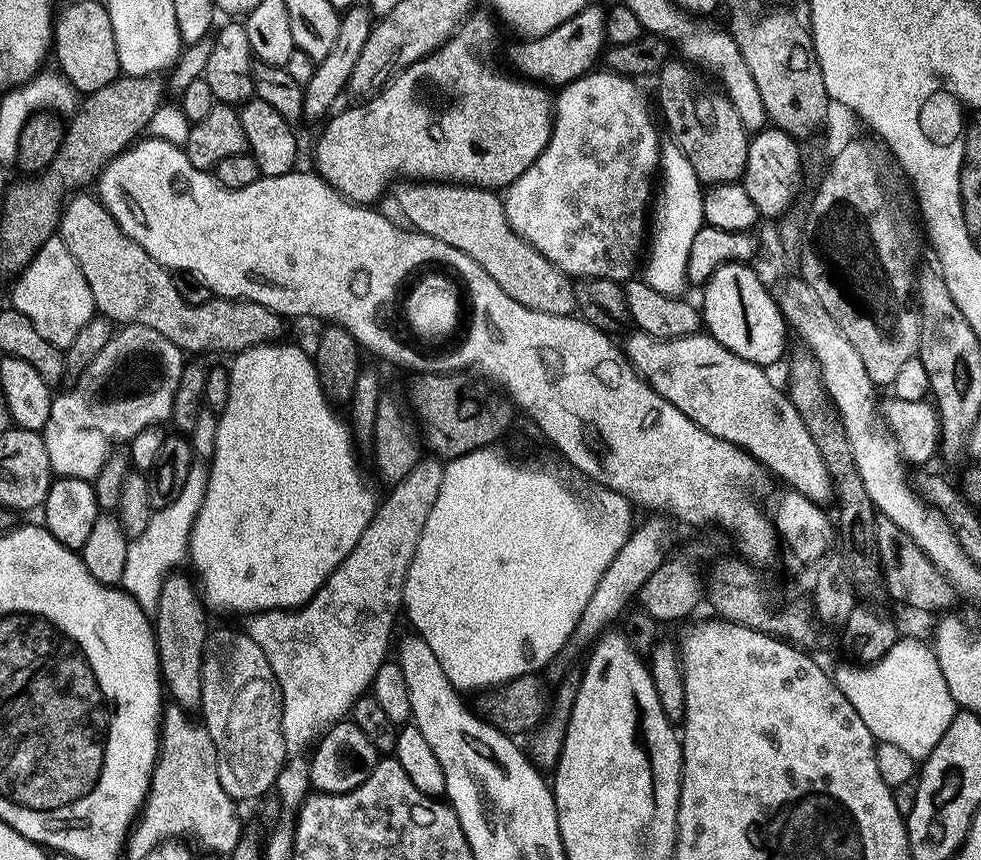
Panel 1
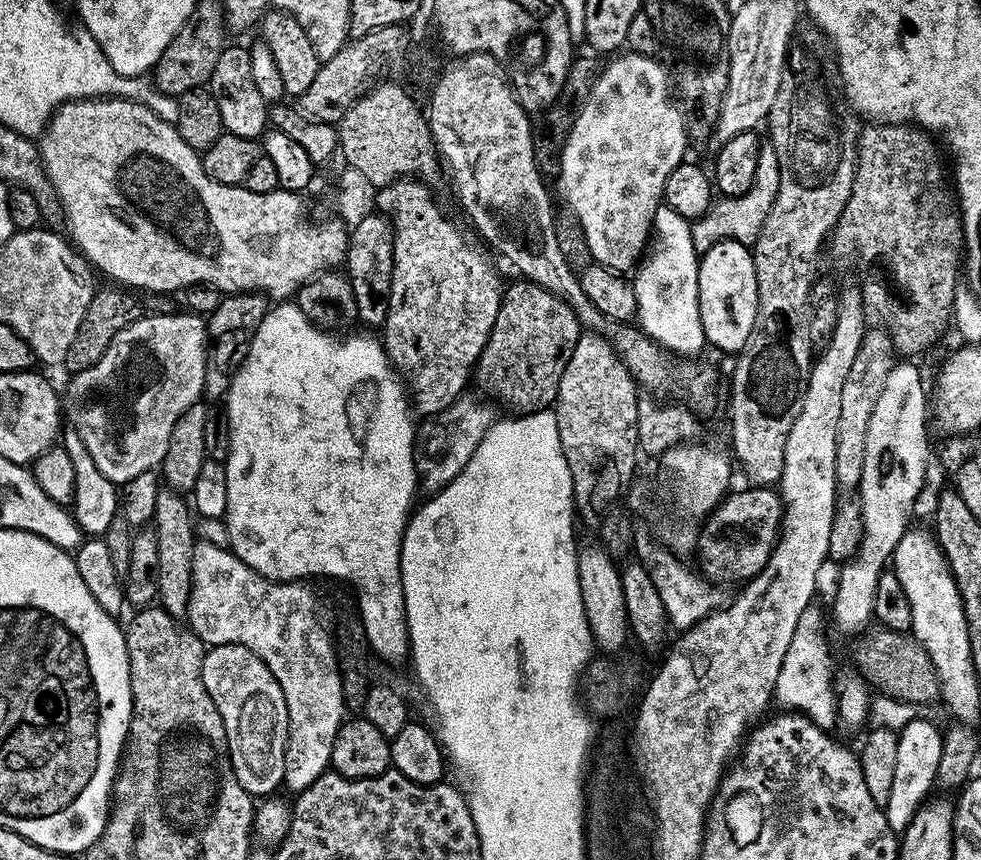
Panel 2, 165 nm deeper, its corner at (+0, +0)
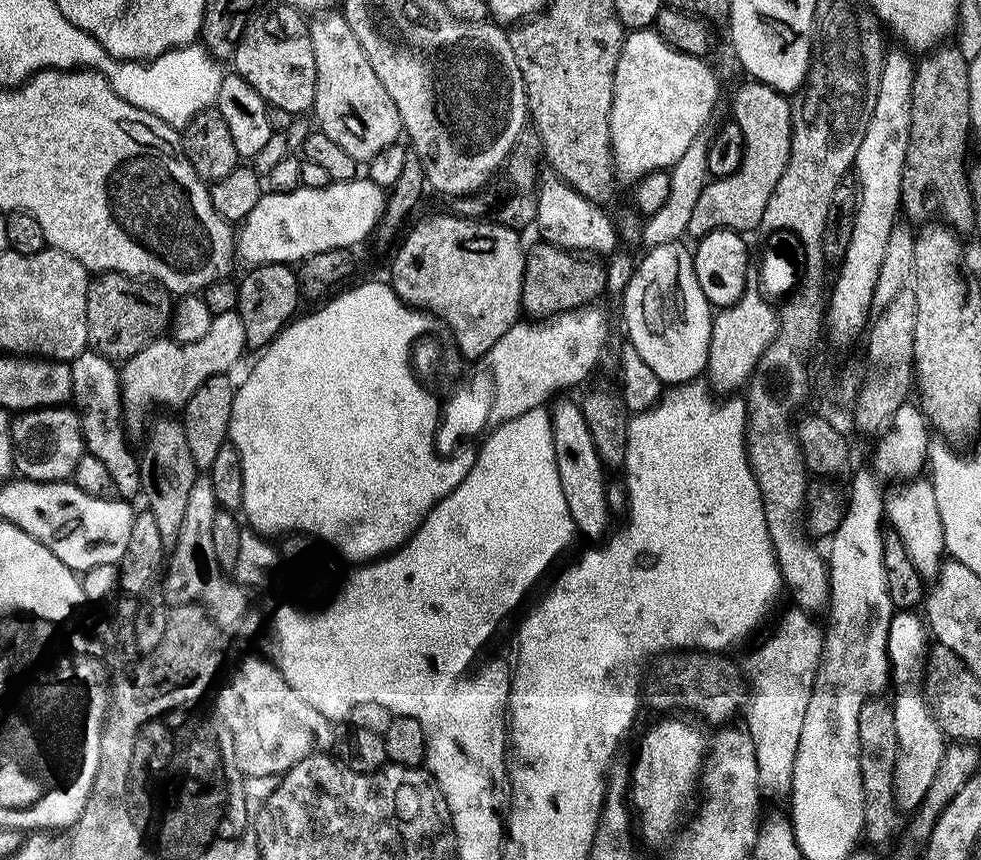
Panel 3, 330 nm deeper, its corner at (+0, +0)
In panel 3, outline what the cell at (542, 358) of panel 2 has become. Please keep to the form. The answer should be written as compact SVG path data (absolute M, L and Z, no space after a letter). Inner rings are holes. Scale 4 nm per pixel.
M536 242L533 248L527 249L524 258L524 281L520 291L520 306L525 313L528 312L532 318L547 318L557 316L561 312L575 310L584 305L589 305L596 296L603 293L606 285L606 270L600 263L592 262L590 258L567 252L564 248L557 248L552 244Z

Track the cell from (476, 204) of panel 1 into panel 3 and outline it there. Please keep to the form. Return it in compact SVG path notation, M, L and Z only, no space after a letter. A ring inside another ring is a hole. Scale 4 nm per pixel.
M343 11L322 12L311 17L308 24L308 41L312 47L316 71L314 117L319 131L326 134L350 154L357 162L367 162L374 154L382 154L402 136L400 115L374 68L366 58L358 38L350 30Z

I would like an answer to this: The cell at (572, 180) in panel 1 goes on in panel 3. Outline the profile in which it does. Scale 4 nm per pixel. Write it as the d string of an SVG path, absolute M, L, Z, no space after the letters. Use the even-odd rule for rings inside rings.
M654 30L629 31L624 37L614 70L612 105L608 125L612 143L614 172L629 182L641 180L651 172L670 170L686 154L686 146L701 135L704 123L716 104L716 76L707 59L674 50Z

